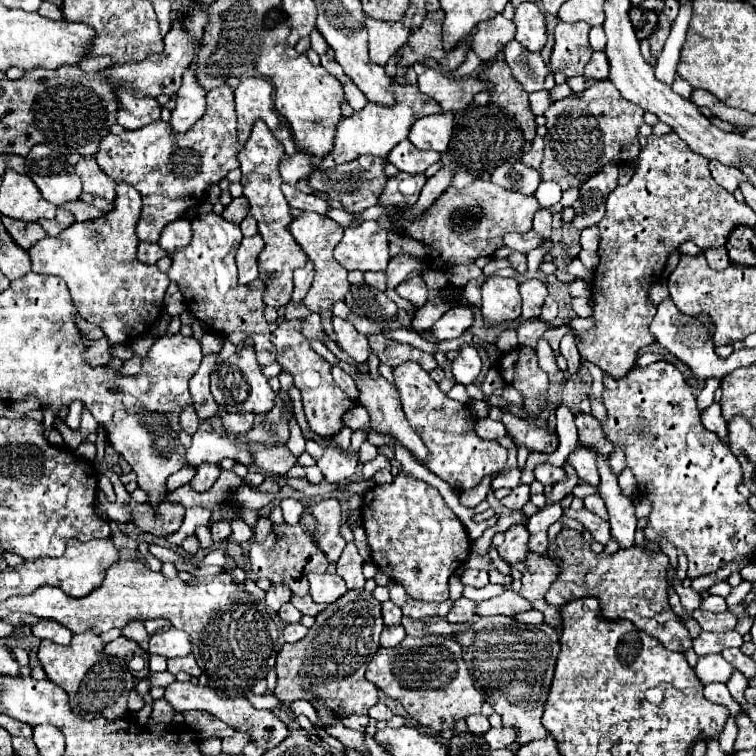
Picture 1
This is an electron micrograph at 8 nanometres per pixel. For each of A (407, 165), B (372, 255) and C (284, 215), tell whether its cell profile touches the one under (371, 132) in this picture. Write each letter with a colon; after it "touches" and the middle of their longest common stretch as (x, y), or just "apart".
A: touches (395, 146)
B: apart
C: apart

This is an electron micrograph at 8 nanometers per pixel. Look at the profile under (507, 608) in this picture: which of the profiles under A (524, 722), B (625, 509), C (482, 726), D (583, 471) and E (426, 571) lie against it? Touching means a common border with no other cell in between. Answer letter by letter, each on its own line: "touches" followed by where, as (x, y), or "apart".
A: touches (491, 615)
B: apart
C: apart
D: apart
E: apart

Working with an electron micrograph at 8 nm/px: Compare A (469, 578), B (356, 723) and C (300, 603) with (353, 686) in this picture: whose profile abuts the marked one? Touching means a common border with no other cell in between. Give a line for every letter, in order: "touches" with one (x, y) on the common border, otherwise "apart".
A: apart
B: touches (353, 714)
C: touches (321, 611)

